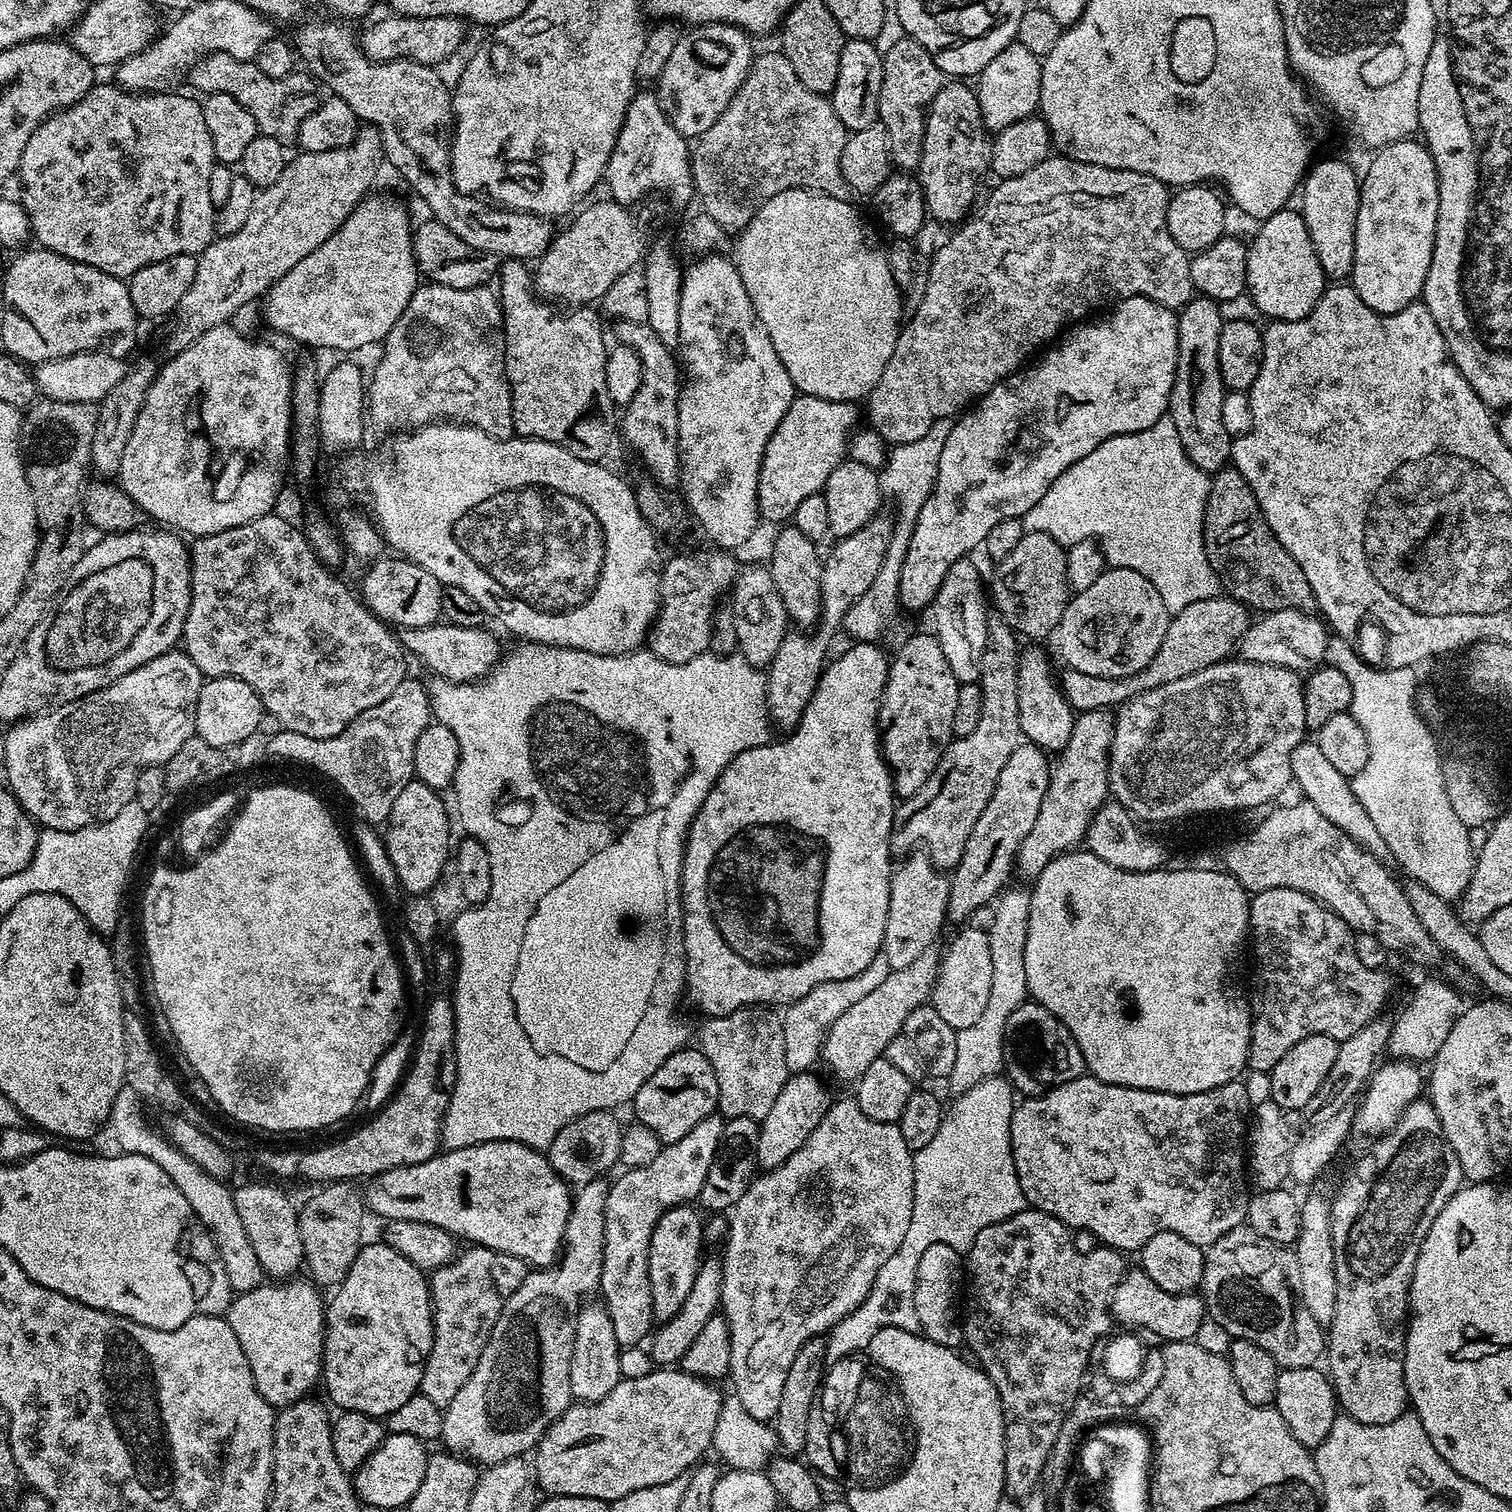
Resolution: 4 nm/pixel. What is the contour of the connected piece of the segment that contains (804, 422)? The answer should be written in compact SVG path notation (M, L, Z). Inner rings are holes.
M797 394L770 438L758 474L758 506L767 520L791 521L802 498L821 495L826 478L849 455L850 433L857 427L855 403Z

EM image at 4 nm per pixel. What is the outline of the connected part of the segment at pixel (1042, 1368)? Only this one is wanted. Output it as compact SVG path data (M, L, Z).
M1028 1206L1023 1212L1014 1214L1002 1222L994 1222L986 1226L974 1238L966 1253L966 1291L962 1296L962 1327L964 1329L963 1343L968 1344L971 1359L994 1382L994 1390L998 1390L998 1398L1002 1402L1004 1411L1004 1494L1010 1501L1019 1502L1037 1491L1036 1483L1040 1475L1050 1464L1052 1447L1062 1430L1062 1422L1073 1411L1076 1395L1084 1384L1084 1371L1088 1368L1088 1359L1092 1356L1092 1347L1099 1345L1113 1331L1112 1319L1112 1295L1118 1286L1118 1282L1124 1277L1126 1265L1125 1257L1115 1248L1107 1246L1094 1246L1089 1252L1084 1252L1076 1245L1073 1233L1060 1221L1050 1214L1040 1212L1038 1209Z

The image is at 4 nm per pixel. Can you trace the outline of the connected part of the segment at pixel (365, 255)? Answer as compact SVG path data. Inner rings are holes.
M369 194L361 200L360 204L350 214L350 218L346 218L346 222L334 234L330 234L330 238L326 238L326 242L322 242L322 246L318 246L318 250L314 250L314 254L306 254L306 258L302 258L302 262L298 262L298 266L294 266L294 270L290 270L290 274L286 274L270 291L268 291L264 304L264 316L268 319L268 324L272 328L277 328L284 336L289 336L292 340L297 340L300 344L309 344L312 348L333 348L336 352L344 352L340 354L356 354L359 348L368 348L371 344L379 345L390 334L390 330L394 326L394 322L398 322L398 318L402 318L402 310L406 310L406 306L410 302L410 298L416 292L418 285L421 283L422 277L416 266L416 259L412 256L412 237L414 235L413 221L408 221L408 212L395 200L392 196L376 196L377 194Z

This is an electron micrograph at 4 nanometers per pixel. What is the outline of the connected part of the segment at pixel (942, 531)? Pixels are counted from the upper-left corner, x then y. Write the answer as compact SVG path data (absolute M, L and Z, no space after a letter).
M1145 296L1120 300L1111 305L1103 314L1069 327L1063 333L1062 339L1053 343L1039 357L1041 360L1037 364L1029 363L1027 366L1021 367L1020 371L1014 372L1011 376L997 382L985 396L980 397L975 407L965 411L953 423L950 438L946 438L946 446L942 446L942 458L938 458L936 485L933 486L932 493L929 494L926 502L918 511L917 521L913 524L913 534L909 540L909 548L906 550L905 562L902 564L900 603L905 609L915 608L915 610L920 610L928 605L938 594L947 571L954 563L967 557L971 553L971 548L979 549L984 543L986 534L990 534L990 529L998 526L998 522L1002 522L1004 518L1014 518L1015 516L1023 518L1036 505L1038 498L1042 498L1046 494L1046 490L1050 490L1052 483L1067 468L1074 466L1074 462L1086 458L1086 454L1090 454L1090 450L1096 449L1098 445L1110 438L1131 432L1141 432L1150 426L1154 426L1154 422L1165 419L1170 394L1174 386L1174 378L1176 377L1176 367L1178 366L1178 326L1176 325L1176 318L1177 313L1173 309L1162 306Z

